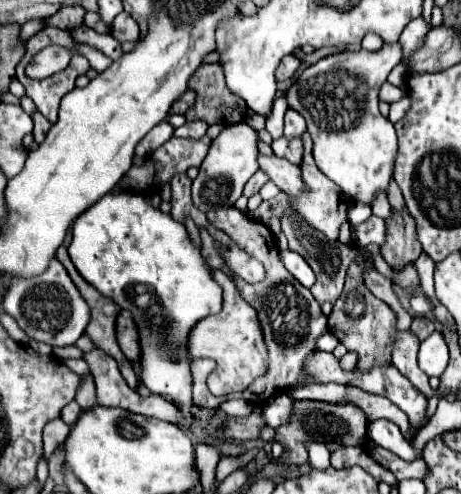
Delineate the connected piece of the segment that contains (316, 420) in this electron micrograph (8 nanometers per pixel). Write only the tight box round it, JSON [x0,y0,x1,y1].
[275,401,367,465]

